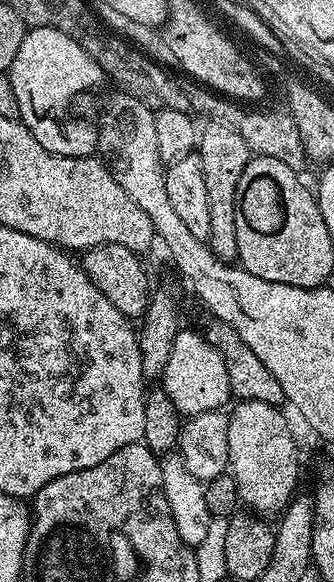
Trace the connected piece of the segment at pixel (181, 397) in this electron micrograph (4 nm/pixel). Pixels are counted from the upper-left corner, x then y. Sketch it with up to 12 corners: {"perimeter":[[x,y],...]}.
{"perimeter":[[203,331],[174,338],[162,387],[187,418],[233,399]]}

